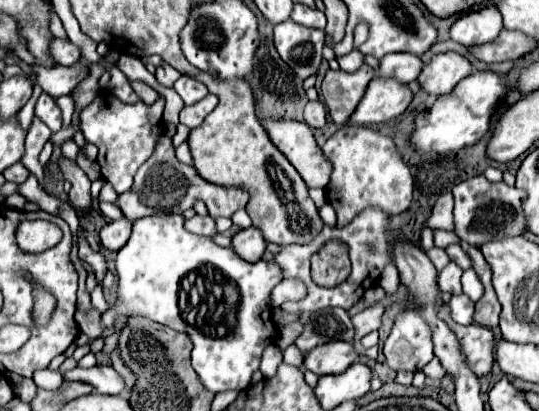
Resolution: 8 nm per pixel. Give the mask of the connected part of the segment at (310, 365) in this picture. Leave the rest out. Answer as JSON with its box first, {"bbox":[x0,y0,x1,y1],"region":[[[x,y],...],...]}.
{"bbox":[303,340,359,376],"region":[[[333,340],[313,348],[313,352],[307,352],[303,368],[315,372],[317,376],[341,374],[359,358],[359,354],[359,348],[355,348],[351,342]]]}

